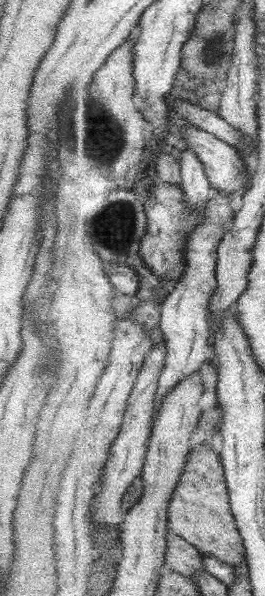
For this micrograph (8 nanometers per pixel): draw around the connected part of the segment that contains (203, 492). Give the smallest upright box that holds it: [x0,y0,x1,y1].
[168,443,246,568]

